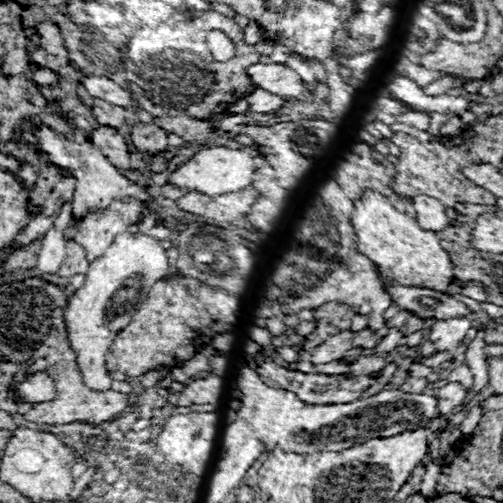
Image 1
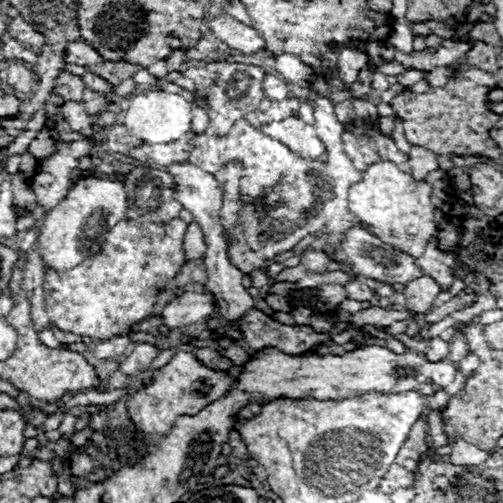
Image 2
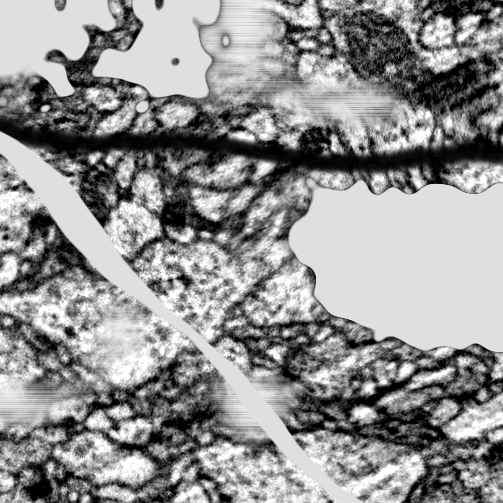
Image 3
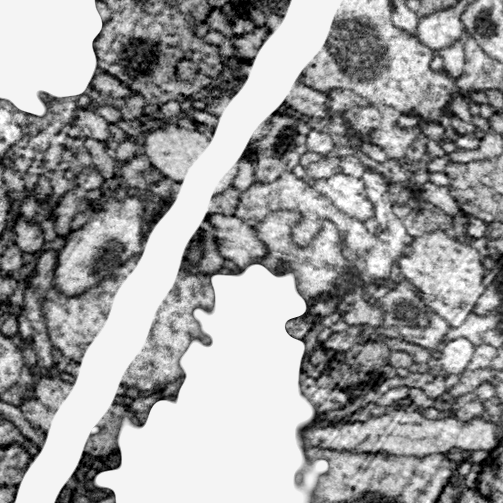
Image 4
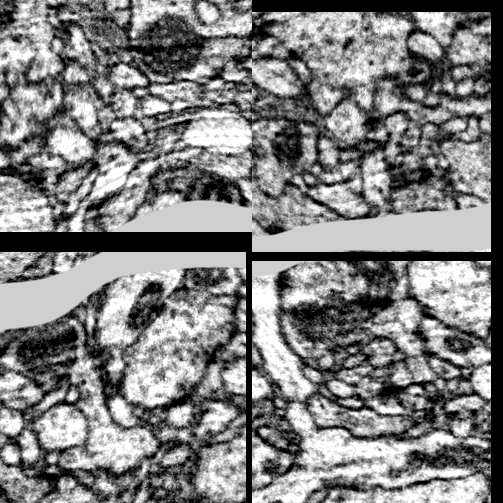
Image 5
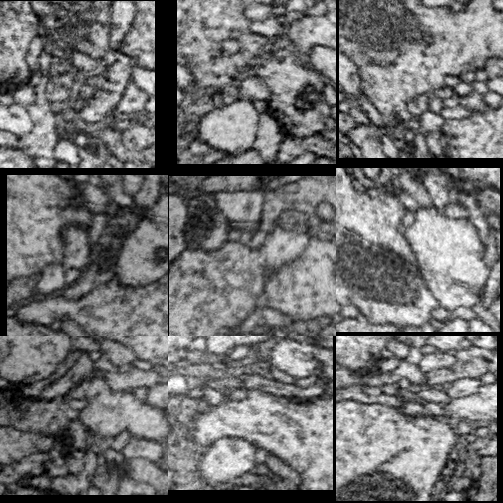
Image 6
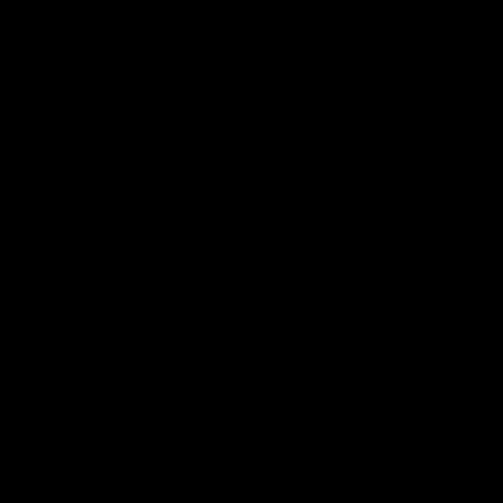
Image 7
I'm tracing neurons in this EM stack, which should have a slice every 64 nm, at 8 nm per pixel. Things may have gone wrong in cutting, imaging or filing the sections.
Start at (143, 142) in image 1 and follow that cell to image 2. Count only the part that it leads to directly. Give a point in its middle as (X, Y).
(91, 81)

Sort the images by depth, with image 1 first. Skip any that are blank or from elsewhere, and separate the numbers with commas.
1, 5, 2, 4, 6, 3

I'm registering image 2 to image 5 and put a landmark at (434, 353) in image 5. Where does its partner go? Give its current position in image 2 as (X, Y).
(368, 267)

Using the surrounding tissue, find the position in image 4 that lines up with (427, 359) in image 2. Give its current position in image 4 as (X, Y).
(461, 422)

